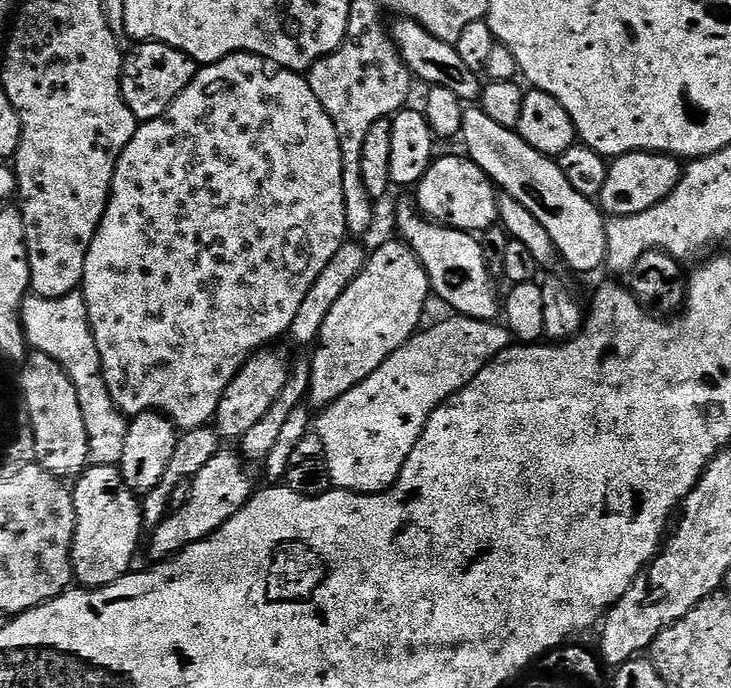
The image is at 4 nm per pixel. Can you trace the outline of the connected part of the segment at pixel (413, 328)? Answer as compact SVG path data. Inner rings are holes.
M391 238L381 248L371 249L364 269L342 290L342 298L334 302L326 322L322 322L320 338L311 353L311 382L308 400L323 410L342 398L346 390L354 390L358 382L370 378L398 346L416 335L421 327L424 307L430 300L428 275L422 262L407 244Z

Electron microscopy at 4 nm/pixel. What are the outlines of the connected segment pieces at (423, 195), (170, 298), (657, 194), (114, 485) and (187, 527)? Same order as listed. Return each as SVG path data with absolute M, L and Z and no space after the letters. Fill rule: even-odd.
M437 155L433 159L420 183L415 185L414 203L423 215L437 224L445 224L447 228L457 228L463 232L483 234L499 221L498 189L491 178L467 155L459 155Z
M235 52L218 62L203 65L190 86L174 98L172 105L158 118L143 121L137 127L134 138L130 138L122 150L114 170L112 192L108 195L104 217L86 254L82 291L102 362L106 390L110 390L116 409L128 418L143 412L160 412L184 432L211 425L226 386L230 386L238 370L242 370L253 354L291 329L294 314L298 314L298 309L302 307L302 298L306 298L318 274L326 270L326 262L330 262L330 258L334 258L334 254L338 254L340 247L346 243L347 236L338 130L334 130L330 114L322 110L322 102L314 98L314 90L310 90L307 79L301 73L273 66L261 56L251 56L249 52Z
M631 152L615 157L608 165L606 186L602 186L598 204L609 217L633 216L658 206L680 185L682 164L675 156L662 152Z
M92 464L75 477L72 488L76 529L72 543L72 575L77 585L104 588L128 575L136 551L141 551L140 535L146 532L141 501L126 486L119 467Z
M221 450L214 458L210 458L210 462L206 462L206 466L202 466L202 470L198 470L198 474L190 481L186 506L169 511L164 521L151 529L152 541L149 544L147 541L146 552L148 548L152 562L170 560L183 548L214 535L248 501L254 491L252 476L244 469L245 461L233 452Z

